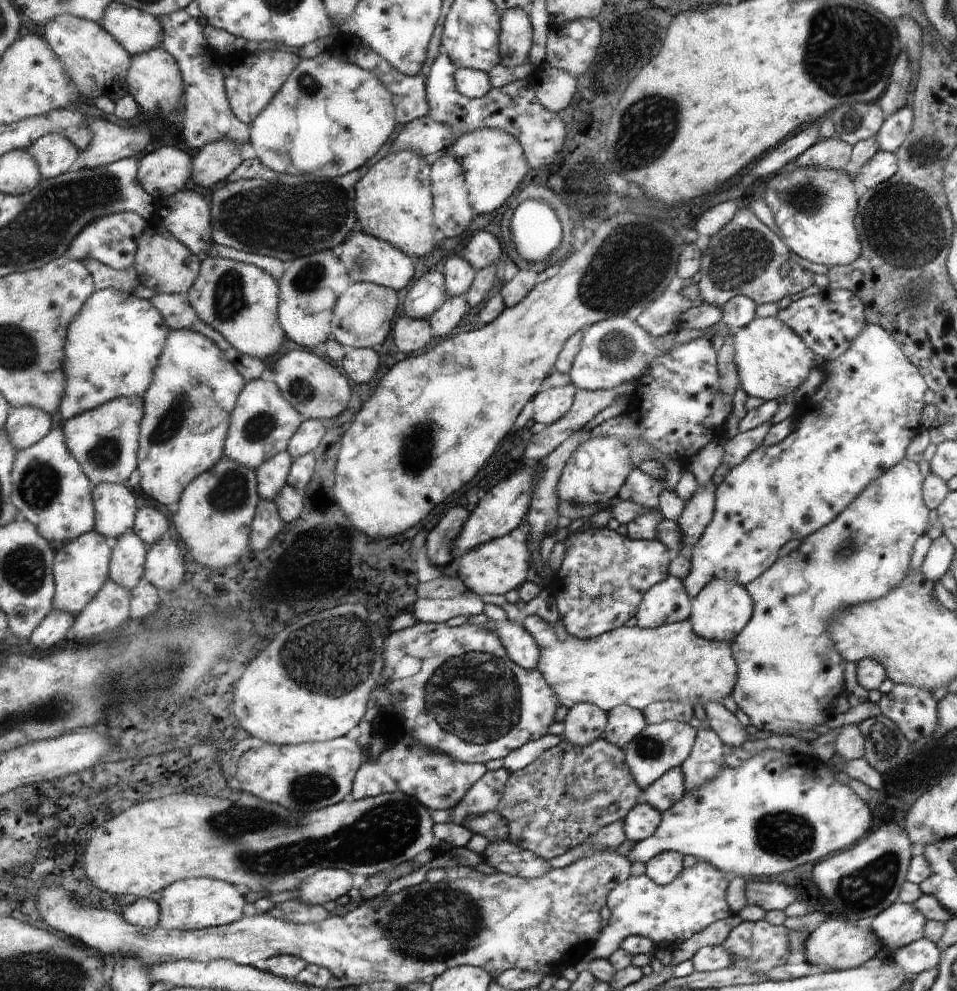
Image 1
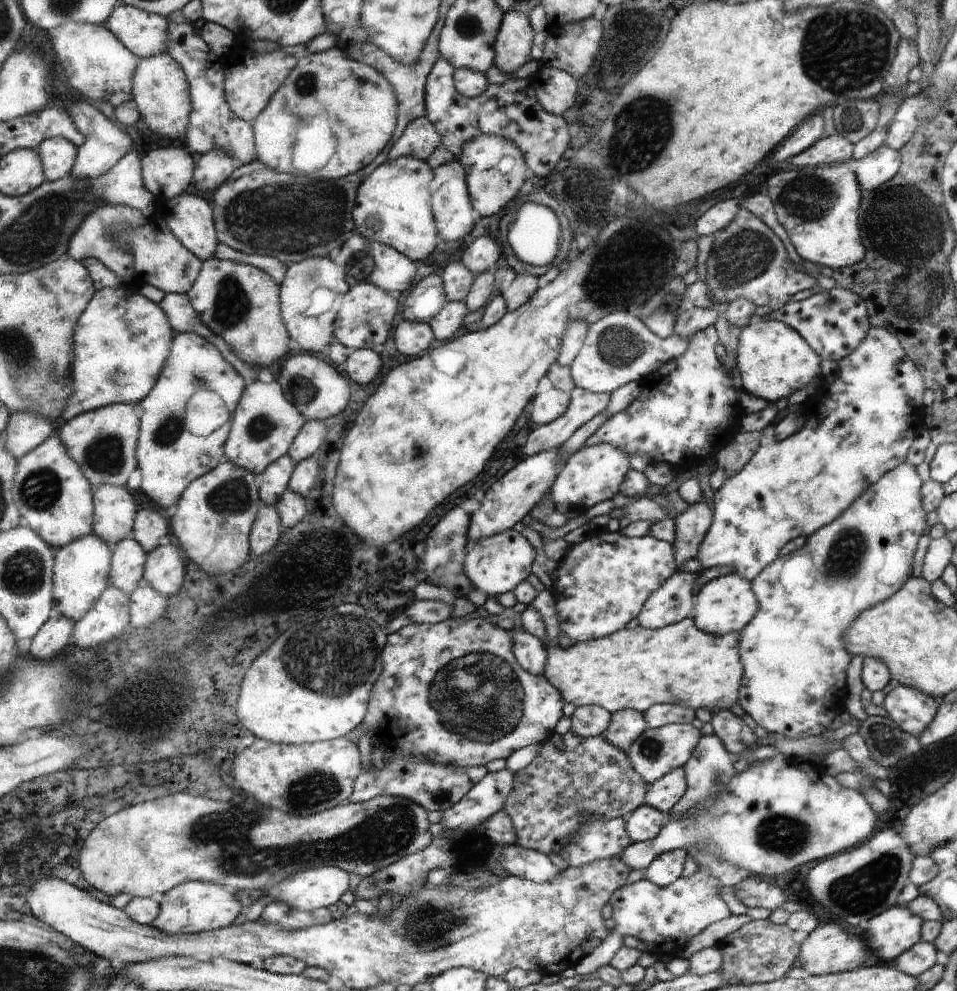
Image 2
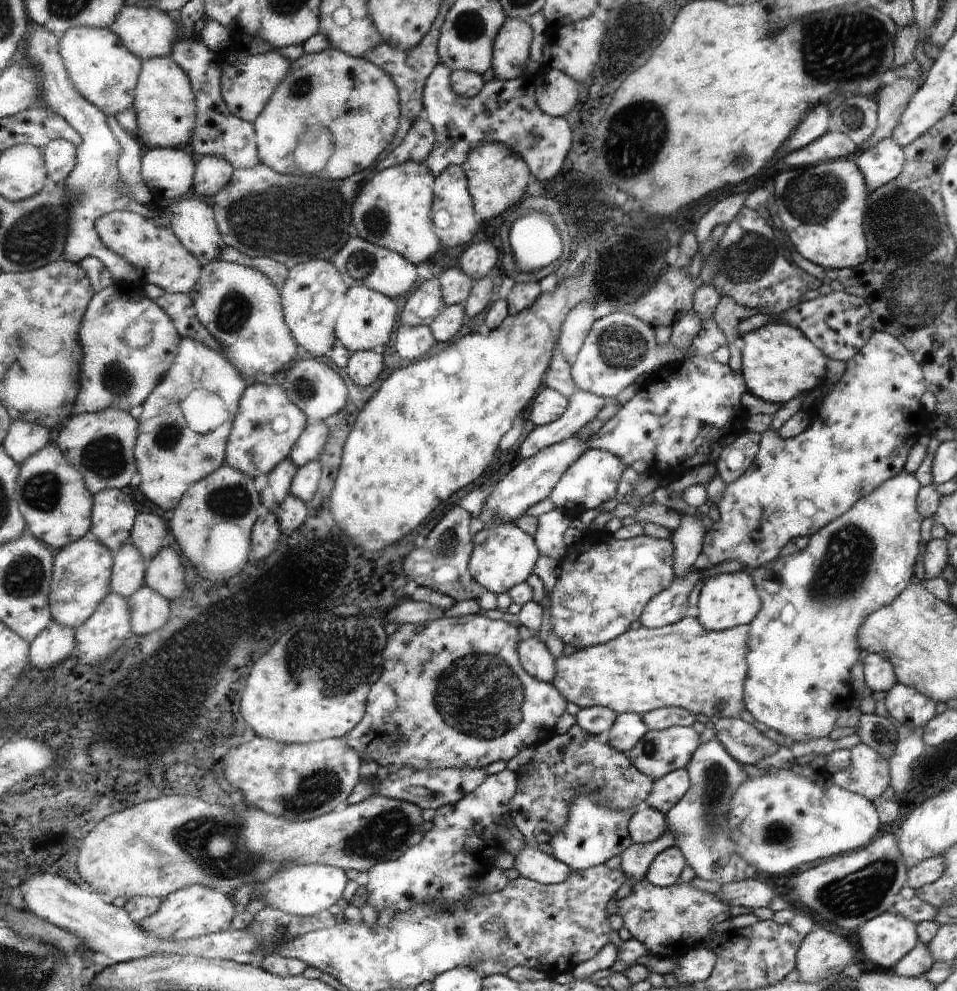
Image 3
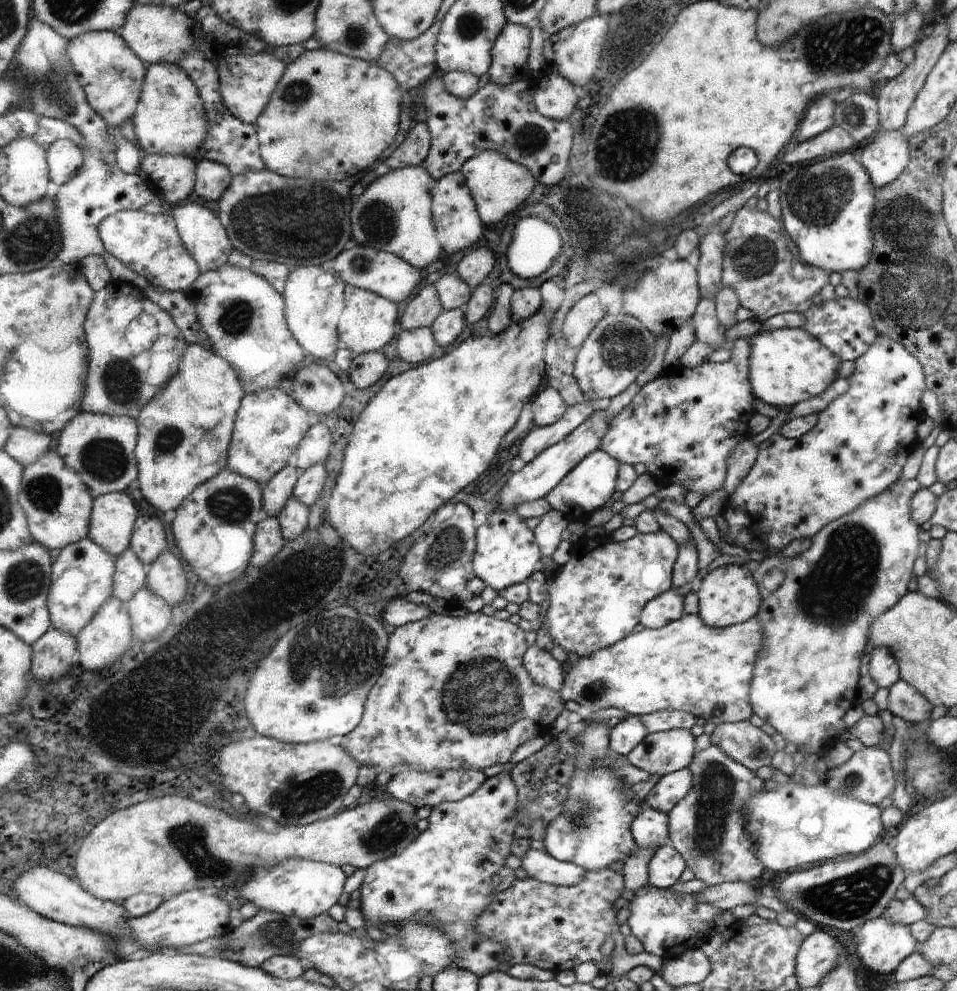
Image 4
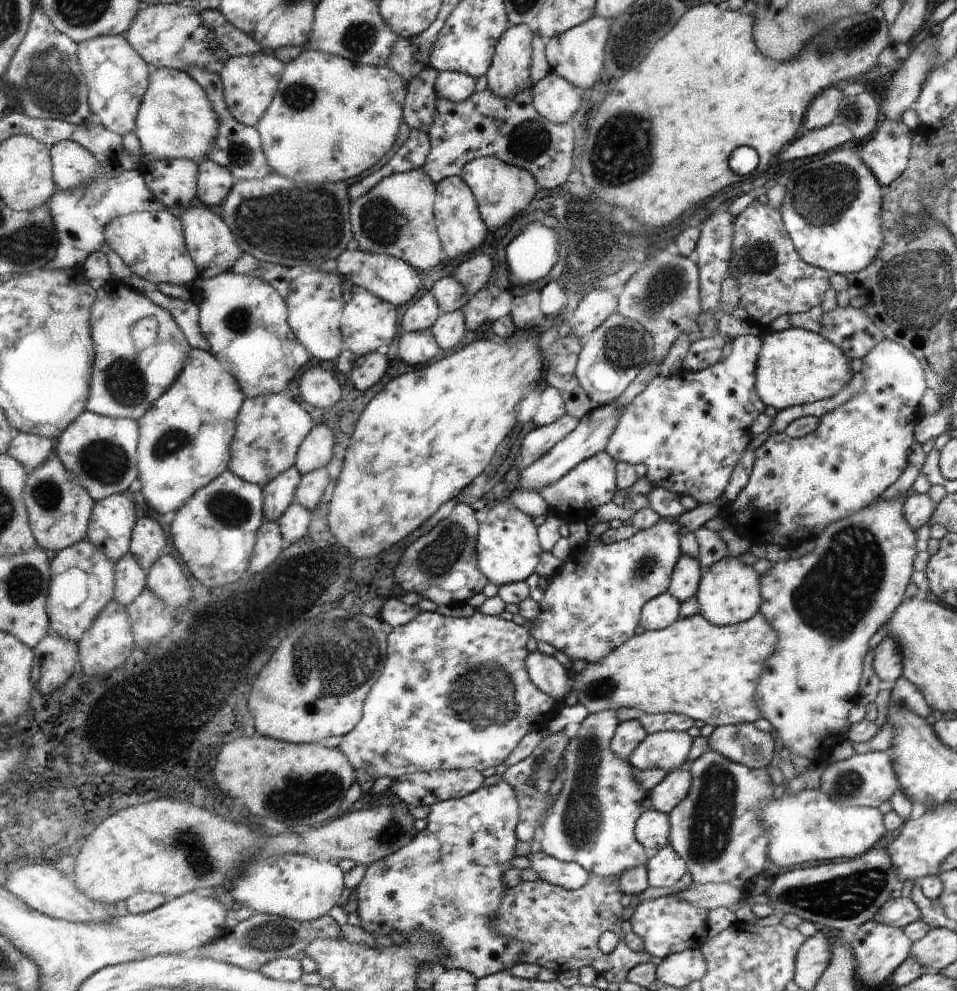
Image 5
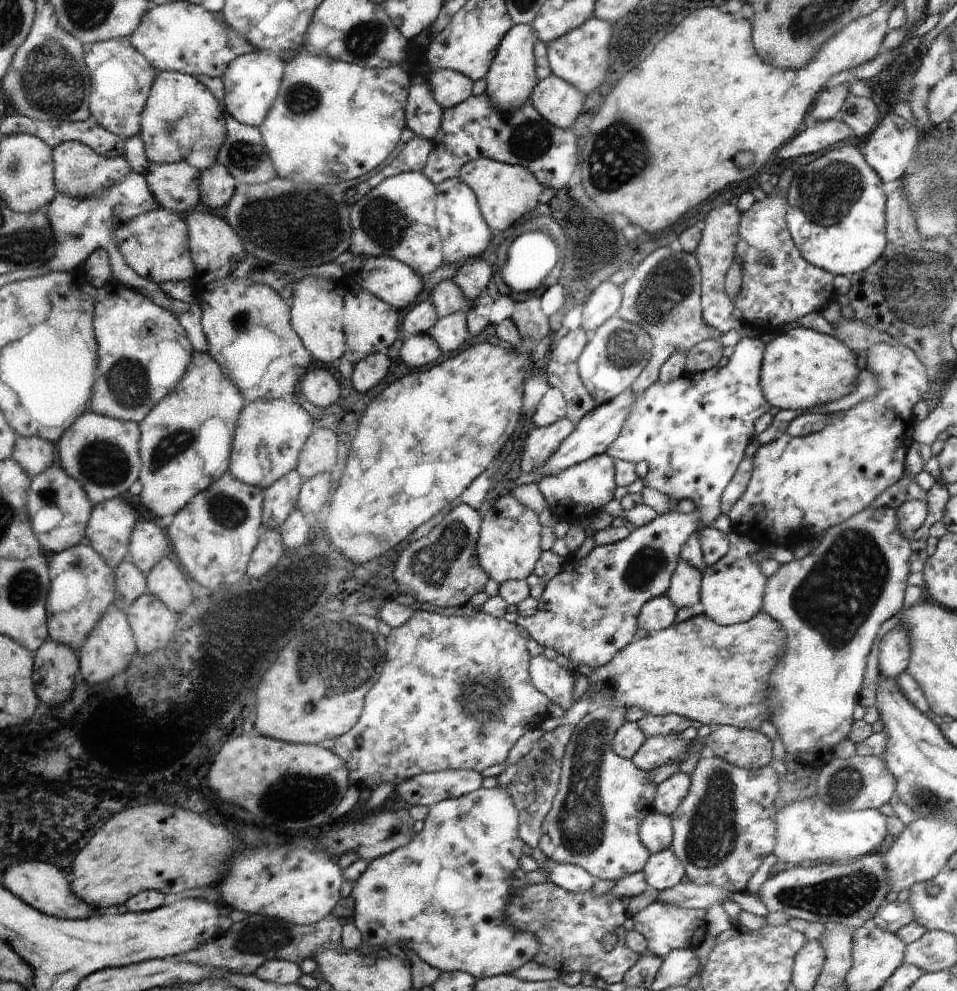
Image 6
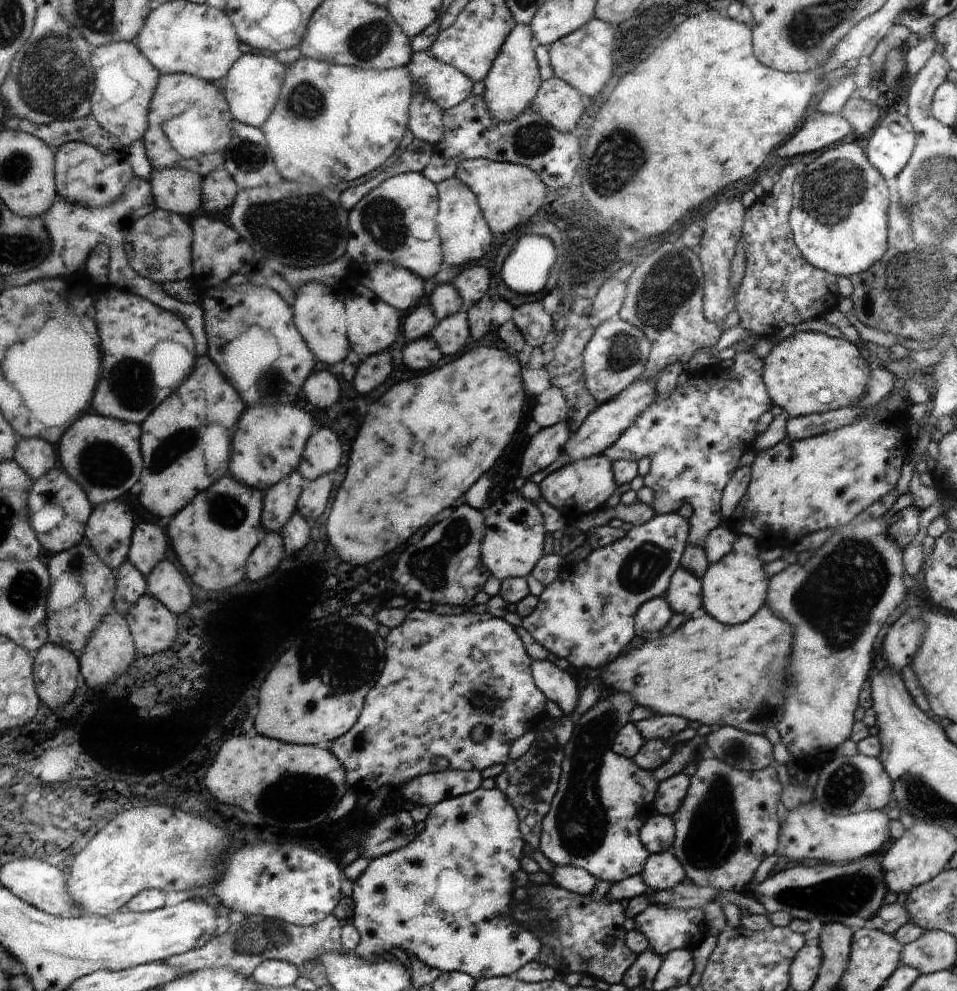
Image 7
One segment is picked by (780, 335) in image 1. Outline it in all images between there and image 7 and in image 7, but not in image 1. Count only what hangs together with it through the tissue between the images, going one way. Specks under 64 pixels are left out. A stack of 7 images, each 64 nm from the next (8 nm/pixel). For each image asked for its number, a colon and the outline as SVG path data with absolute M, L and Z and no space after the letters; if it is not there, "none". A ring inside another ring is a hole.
2: M777 320L751 322L737 334L735 362L741 376L741 388L745 394L755 396L763 404L775 404L781 398L789 398L793 392L805 388L813 378L821 378L821 360L805 344L805 340L791 328Z
3: M767 324L755 332L739 338L741 350L741 374L749 388L749 394L761 398L763 402L787 404L803 392L823 388L825 384L825 362L827 356L815 348L799 328L785 324Z
4: M775 328L773 332L759 330L747 340L751 342L749 380L753 394L757 400L775 406L777 410L813 398L837 380L839 360L817 338L801 328Z
5: M791 326L777 328L773 334L761 338L761 354L757 358L757 394L765 406L773 406L777 412L789 406L809 404L815 400L837 394L851 378L847 356L825 340L821 334L797 330Z
6: M791 326L789 330L779 330L775 338L765 344L761 392L771 406L799 414L853 392L857 374L859 368L855 366L855 354L839 342L839 338Z
7: M797 328L789 338L777 342L763 358L763 364L763 384L771 396L771 404L783 408L791 418L849 408L863 394L867 374L871 372L867 368L869 362L861 360L851 342L805 328Z

